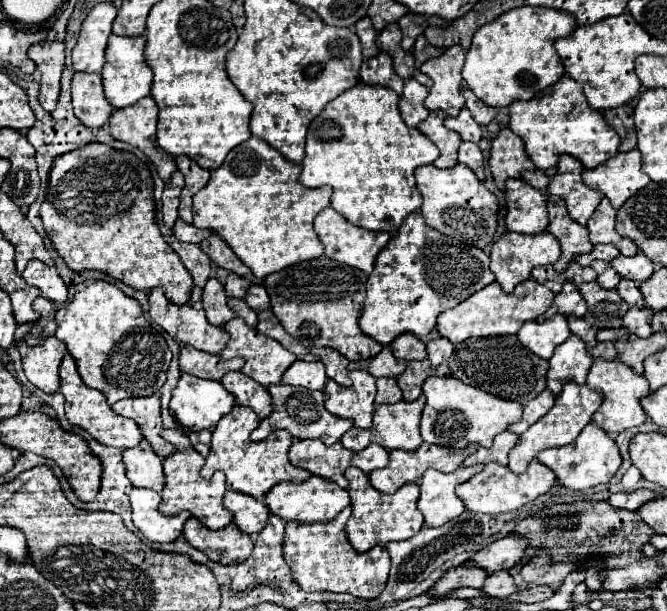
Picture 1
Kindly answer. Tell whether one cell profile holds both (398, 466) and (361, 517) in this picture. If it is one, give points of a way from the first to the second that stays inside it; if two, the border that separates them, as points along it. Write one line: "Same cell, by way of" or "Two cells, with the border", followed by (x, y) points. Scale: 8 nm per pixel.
Two cells, with the border (368, 474), (372, 486), (378, 492), (383, 492), (384, 494), (393, 494), (403, 485), (409, 483), (419, 483)

